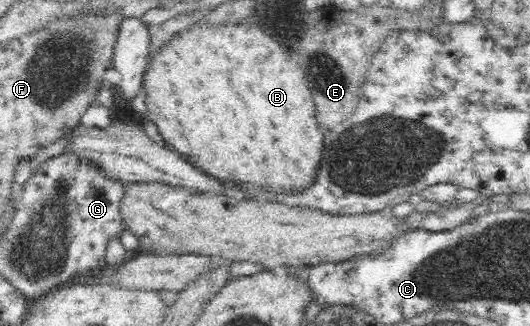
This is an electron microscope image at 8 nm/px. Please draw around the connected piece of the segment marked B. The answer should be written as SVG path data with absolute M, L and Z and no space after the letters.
M196 22L189 29L183 30L159 52L150 56L147 68L145 70L143 86L147 92L147 108L149 108L149 116L151 120L159 126L159 132L163 134L163 138L167 140L167 144L173 144L175 150L179 150L181 154L185 154L189 158L191 164L195 164L195 168L203 170L205 174L209 174L211 178L221 180L223 186L233 186L233 190L241 192L245 198L275 198L279 194L293 194L293 192L303 192L307 186L311 186L315 182L317 170L319 170L319 162L321 162L321 154L323 154L323 134L319 130L317 120L313 118L313 96L309 92L307 80L303 70L289 60L289 54L285 50L281 50L281 46L269 38L257 24L243 24L243 26L227 26L225 28L199 28Z

